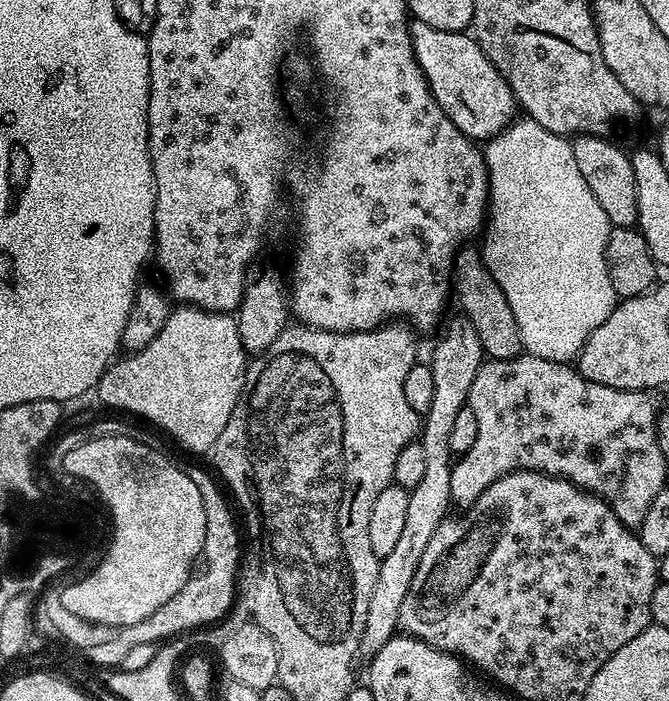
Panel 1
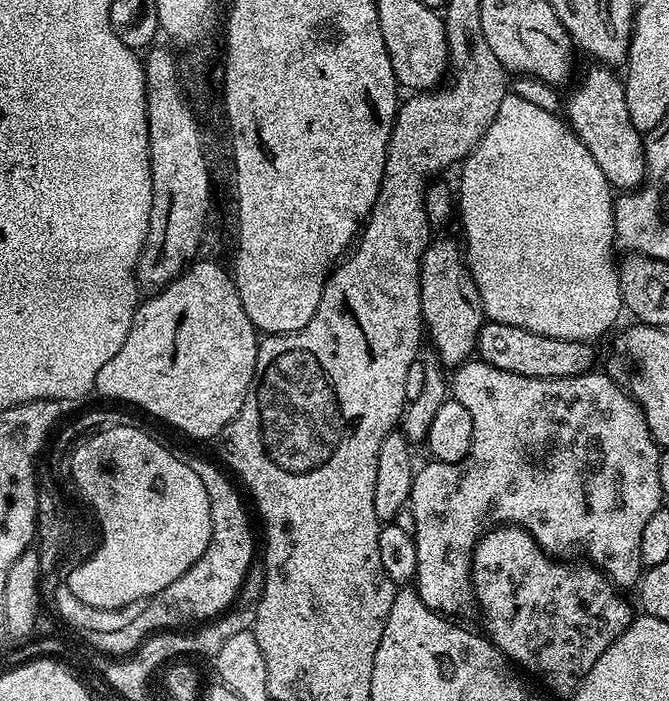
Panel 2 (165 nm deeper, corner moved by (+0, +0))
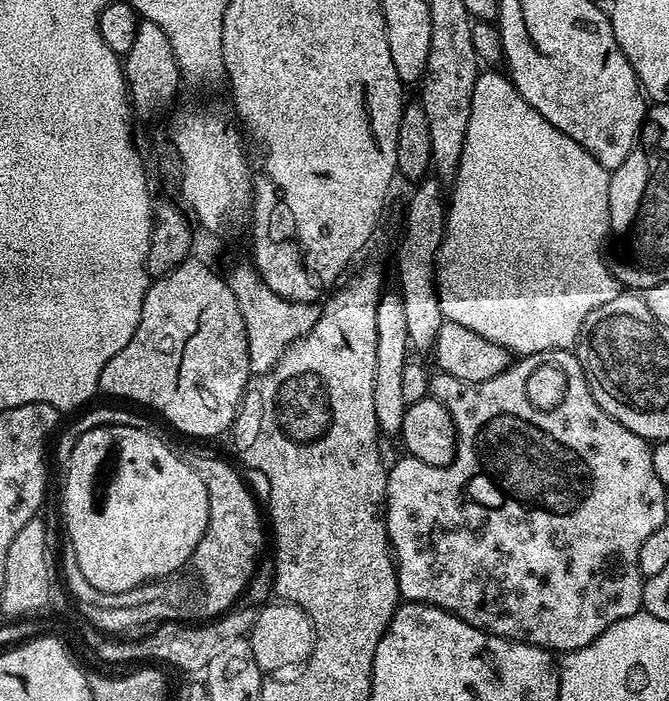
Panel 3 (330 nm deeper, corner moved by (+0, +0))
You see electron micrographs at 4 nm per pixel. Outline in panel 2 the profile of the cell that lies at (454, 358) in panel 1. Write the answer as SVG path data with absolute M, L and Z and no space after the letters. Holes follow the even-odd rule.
M433 239L425 248L420 259L420 315L422 328L432 339L431 347L440 360L441 365L459 366L476 352L476 339L480 337L480 328L486 323L482 298L478 294L478 286L470 274L462 248L459 243L452 240Z

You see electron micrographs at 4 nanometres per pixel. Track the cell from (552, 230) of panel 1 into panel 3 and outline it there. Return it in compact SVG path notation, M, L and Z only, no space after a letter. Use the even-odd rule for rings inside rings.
M484 70L474 82L474 98L470 102L470 122L466 126L466 142L462 146L462 158L458 174L450 188L447 201L448 221L444 227L444 241L436 255L436 293L442 306L445 320L458 322L474 334L482 334L490 342L520 356L533 356L536 352L552 352L555 348L571 349L580 336L588 316L598 306L606 306L620 295L622 285L614 278L606 263L605 248L609 239L608 230L608 178L609 169L604 168L574 138L562 134L534 106L527 104L512 85L512 81L500 70Z

